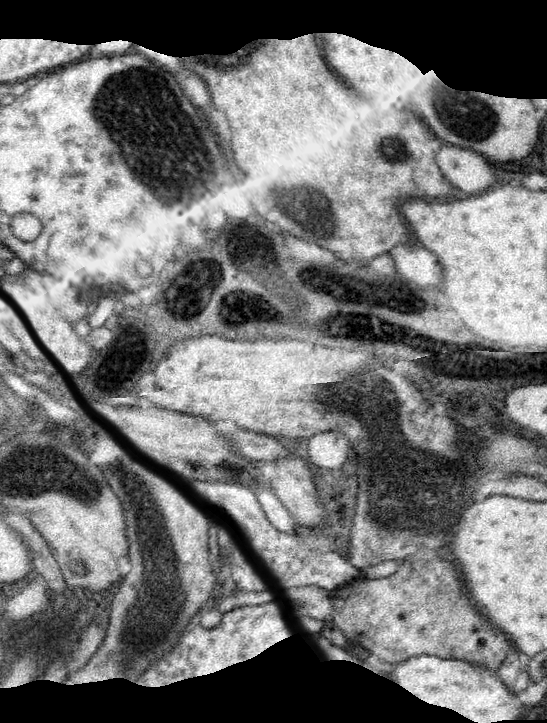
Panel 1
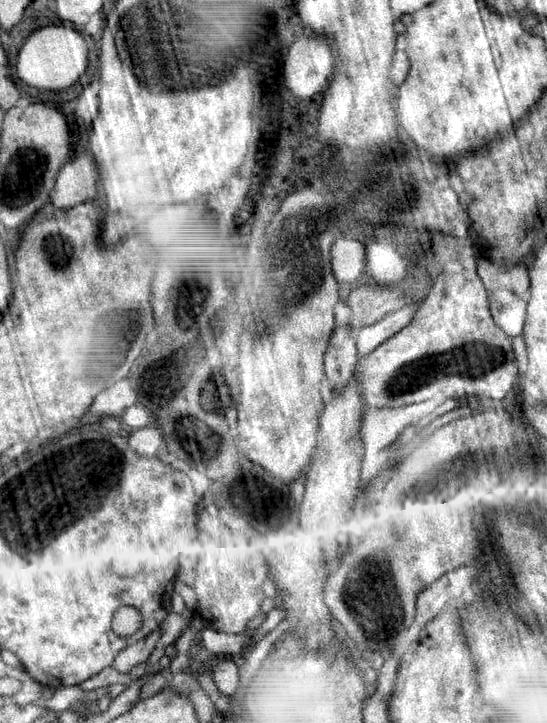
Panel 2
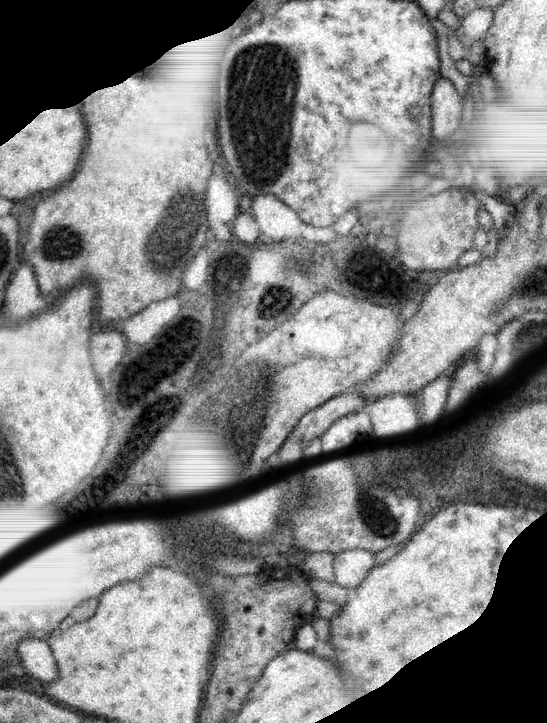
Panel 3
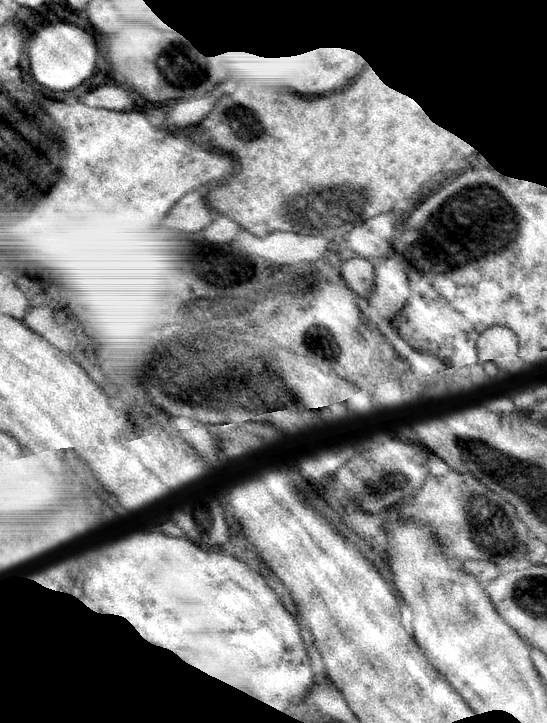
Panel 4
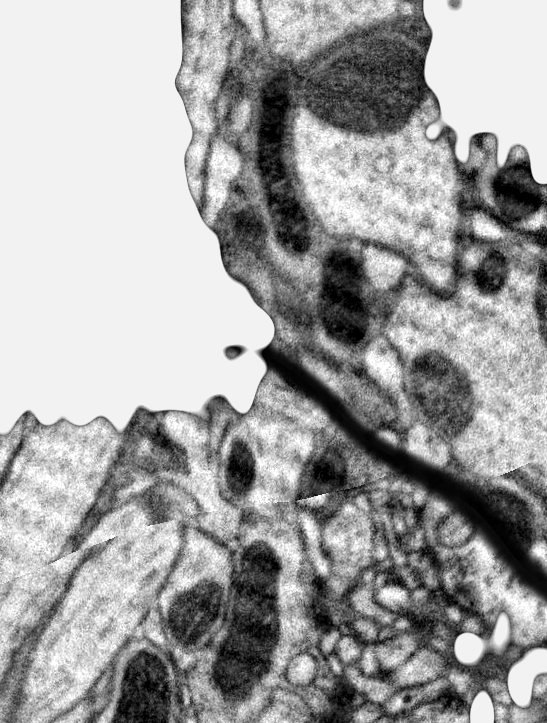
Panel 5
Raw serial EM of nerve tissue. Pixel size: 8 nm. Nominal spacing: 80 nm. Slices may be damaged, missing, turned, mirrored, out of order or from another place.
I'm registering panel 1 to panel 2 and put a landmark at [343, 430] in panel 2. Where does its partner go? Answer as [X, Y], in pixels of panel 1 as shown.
[162, 442]

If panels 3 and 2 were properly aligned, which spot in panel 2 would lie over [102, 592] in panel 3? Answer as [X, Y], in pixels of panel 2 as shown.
[398, 85]

